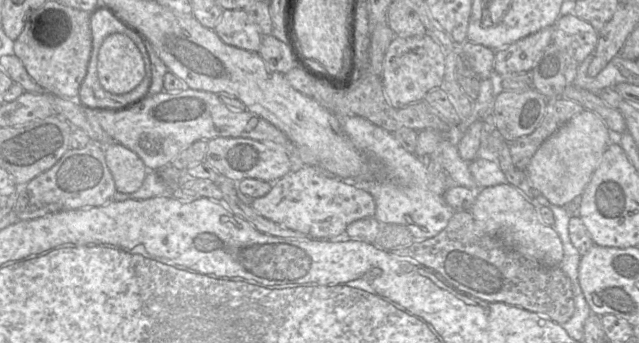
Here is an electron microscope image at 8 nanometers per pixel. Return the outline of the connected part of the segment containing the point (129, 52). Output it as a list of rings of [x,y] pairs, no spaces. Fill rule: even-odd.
[[[123,33],[108,35],[98,53],[98,79],[105,91],[121,98],[145,77],[144,60],[131,38]]]

